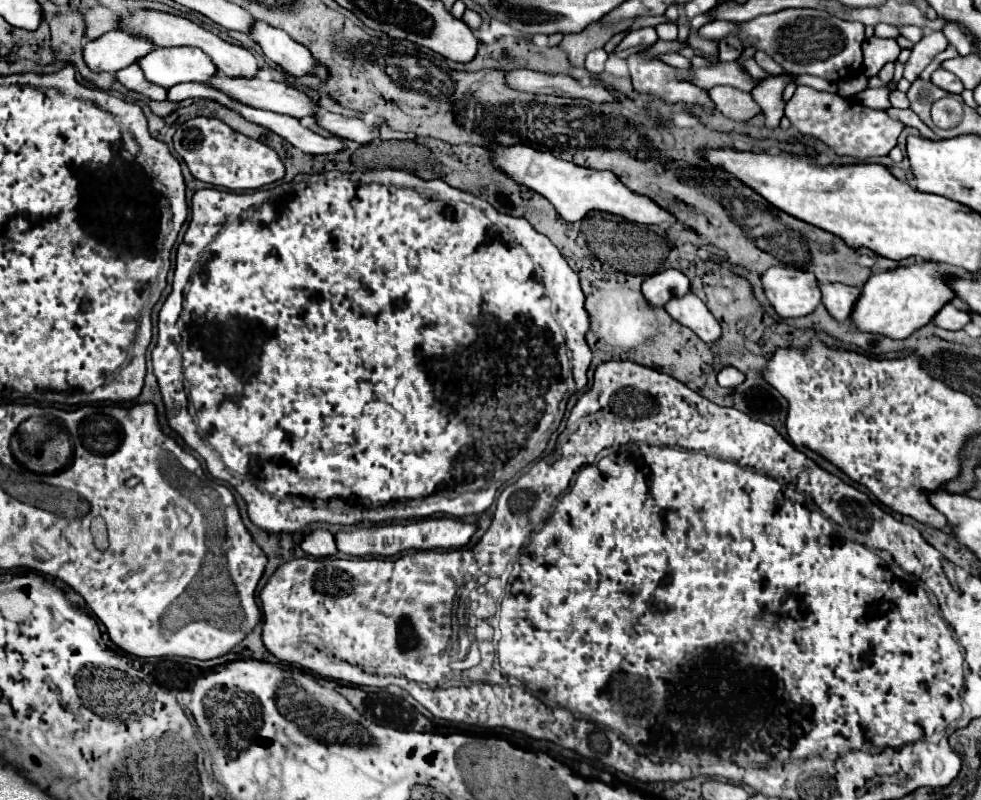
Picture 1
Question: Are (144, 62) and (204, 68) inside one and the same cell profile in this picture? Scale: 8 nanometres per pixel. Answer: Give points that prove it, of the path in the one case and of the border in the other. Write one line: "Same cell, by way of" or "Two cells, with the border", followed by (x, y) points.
Same cell, by way of (159, 67)

